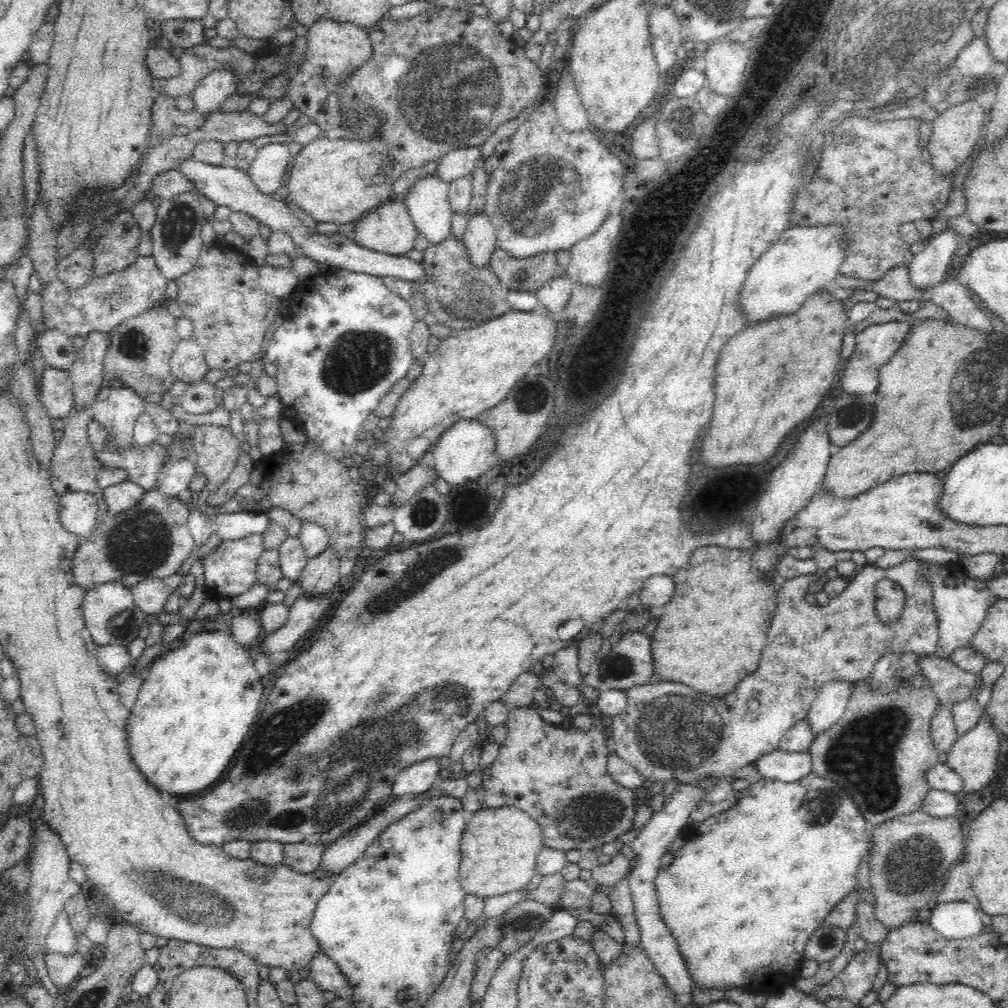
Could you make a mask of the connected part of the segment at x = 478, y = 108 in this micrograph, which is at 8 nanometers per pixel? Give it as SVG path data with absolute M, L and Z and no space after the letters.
M430 6L428 10L422 11L418 16L406 20L392 21L382 18L369 34L373 50L372 54L362 67L353 70L346 82L338 84L341 85L339 108L341 108L341 112L352 112L353 110L353 114L364 112L366 108L375 110L383 118L380 136L384 136L384 138L380 138L380 142L388 148L389 155L394 160L394 163L402 164L406 168L423 167L425 164L438 161L441 156L457 148L482 145L496 131L498 126L512 118L516 118L524 108L528 108L530 104L534 105L537 103L543 95L548 77L538 69L537 63L526 58L523 47L518 46L512 38L504 37L499 30L498 24L490 21L488 18L469 14L466 10Z

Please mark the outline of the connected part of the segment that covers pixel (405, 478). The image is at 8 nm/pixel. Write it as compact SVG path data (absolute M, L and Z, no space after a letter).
M418 464L395 479L396 491L392 494L392 507L403 506L418 490L432 485L438 475L434 467L422 467Z

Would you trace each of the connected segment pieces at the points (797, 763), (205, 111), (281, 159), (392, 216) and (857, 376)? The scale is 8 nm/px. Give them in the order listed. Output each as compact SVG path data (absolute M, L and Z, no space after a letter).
M780 749L760 755L754 762L762 779L794 782L805 777L811 770L809 751L790 752Z
M220 66L214 72L210 72L208 76L204 76L202 80L195 86L192 92L192 106L191 111L199 112L203 116L208 116L212 112L219 110L219 106L237 89L237 84L240 82L237 78L237 72L233 72L227 66Z
M271 143L256 151L247 174L260 192L271 195L285 184L290 168L290 151L286 143Z
M393 198L386 203L378 205L372 211L365 213L361 218L358 218L353 223L351 238L356 244L364 248L400 256L414 248L414 239L418 233L419 231L415 227L402 198Z
M890 321L882 324L872 324L856 333L856 346L853 356L846 363L844 376L841 379L843 391L847 395L876 394L879 388L879 371L901 347L912 325L906 321Z

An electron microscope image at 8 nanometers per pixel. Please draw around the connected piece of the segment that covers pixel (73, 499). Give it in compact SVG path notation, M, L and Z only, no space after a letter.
M66 492L59 500L58 515L62 526L78 537L88 537L96 527L99 505L91 492Z

